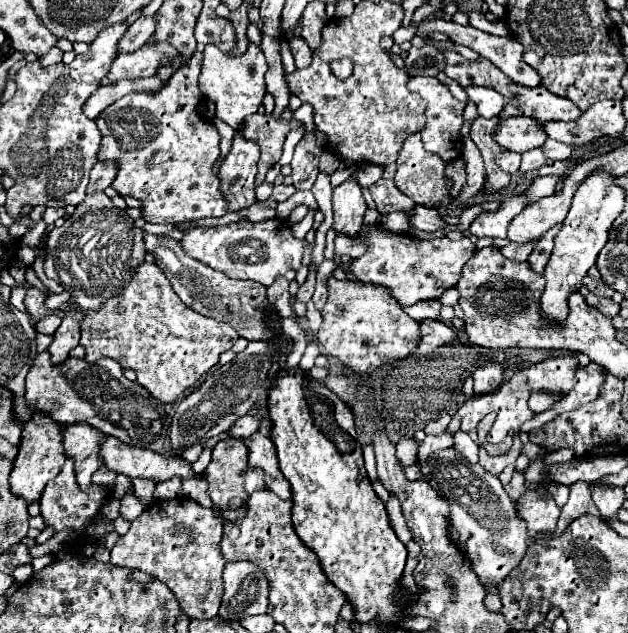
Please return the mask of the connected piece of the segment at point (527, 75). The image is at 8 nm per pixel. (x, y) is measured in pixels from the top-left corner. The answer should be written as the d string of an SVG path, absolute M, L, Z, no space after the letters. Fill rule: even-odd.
M431 18L431 20L423 20L421 24L417 24L417 32L415 36L421 36L421 38L427 38L431 32L443 32L449 36L449 40L453 40L455 44L463 44L471 50L475 50L479 56L483 58L489 58L503 74L507 74L515 84L521 84L521 86L527 86L527 88L535 88L541 84L539 80L539 74L529 66L525 64L523 60L523 44L519 44L513 36L493 36L493 34L487 34L487 32L481 32L473 26L459 26L455 22L447 22L443 18Z

